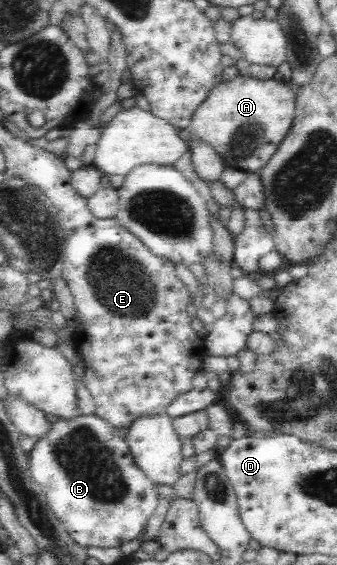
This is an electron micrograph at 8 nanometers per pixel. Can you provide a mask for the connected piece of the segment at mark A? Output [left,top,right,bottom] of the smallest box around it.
[188,75,296,172]

